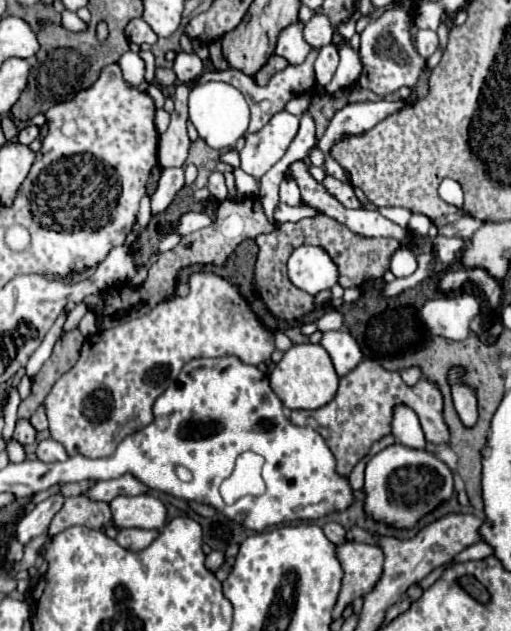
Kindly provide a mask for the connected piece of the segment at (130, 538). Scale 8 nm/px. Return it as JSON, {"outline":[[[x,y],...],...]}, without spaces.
{"outline":[[[120,529],[116,543],[128,551],[142,551],[146,549],[156,537],[160,535],[158,529]]]}

